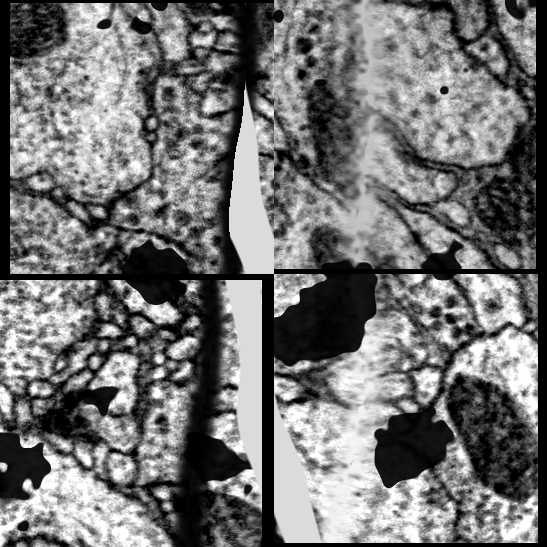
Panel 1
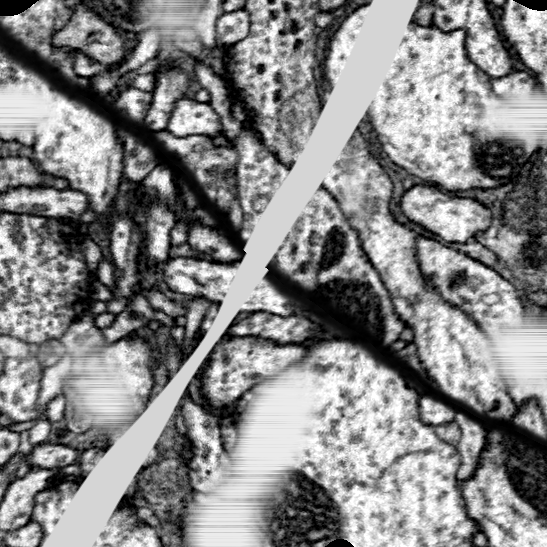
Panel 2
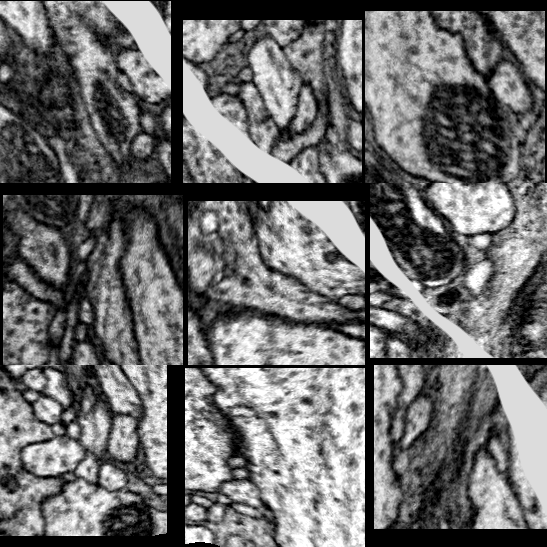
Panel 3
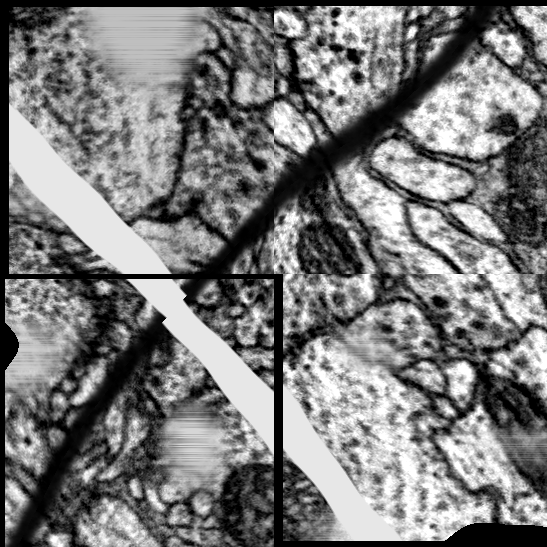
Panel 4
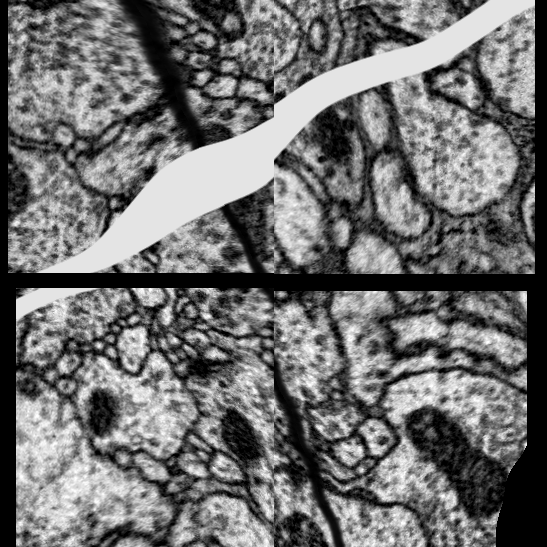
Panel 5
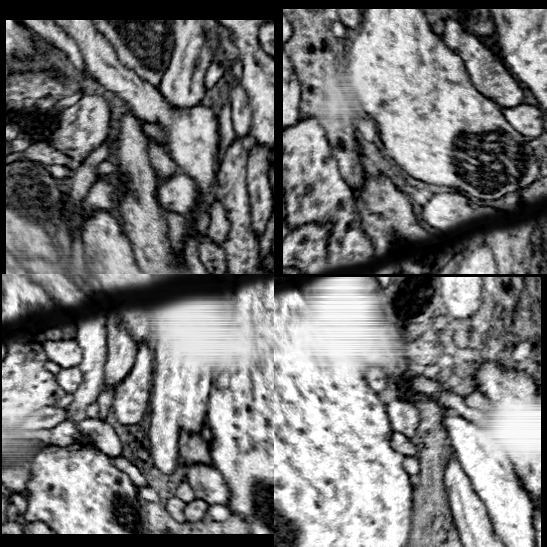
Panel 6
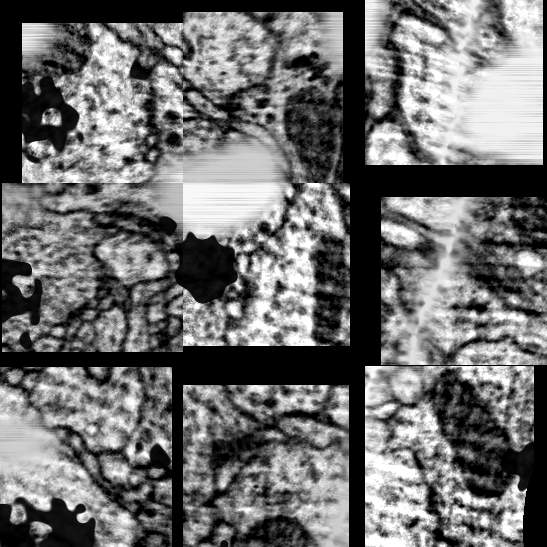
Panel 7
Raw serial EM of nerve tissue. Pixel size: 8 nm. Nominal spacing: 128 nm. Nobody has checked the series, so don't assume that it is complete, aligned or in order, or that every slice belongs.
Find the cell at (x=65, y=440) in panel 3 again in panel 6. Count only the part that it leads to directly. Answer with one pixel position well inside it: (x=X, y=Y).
(x=45, y=418)

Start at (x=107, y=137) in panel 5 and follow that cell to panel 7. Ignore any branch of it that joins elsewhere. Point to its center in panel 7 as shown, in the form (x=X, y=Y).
(x=53, y=184)

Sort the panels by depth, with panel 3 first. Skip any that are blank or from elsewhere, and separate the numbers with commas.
3, 6, 2, 4, 1, 7, 5

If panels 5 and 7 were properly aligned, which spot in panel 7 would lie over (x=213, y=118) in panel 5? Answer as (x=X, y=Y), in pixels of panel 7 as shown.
(x=197, y=142)

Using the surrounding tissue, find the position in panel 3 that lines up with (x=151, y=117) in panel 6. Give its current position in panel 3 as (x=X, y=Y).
(x=123, y=66)

